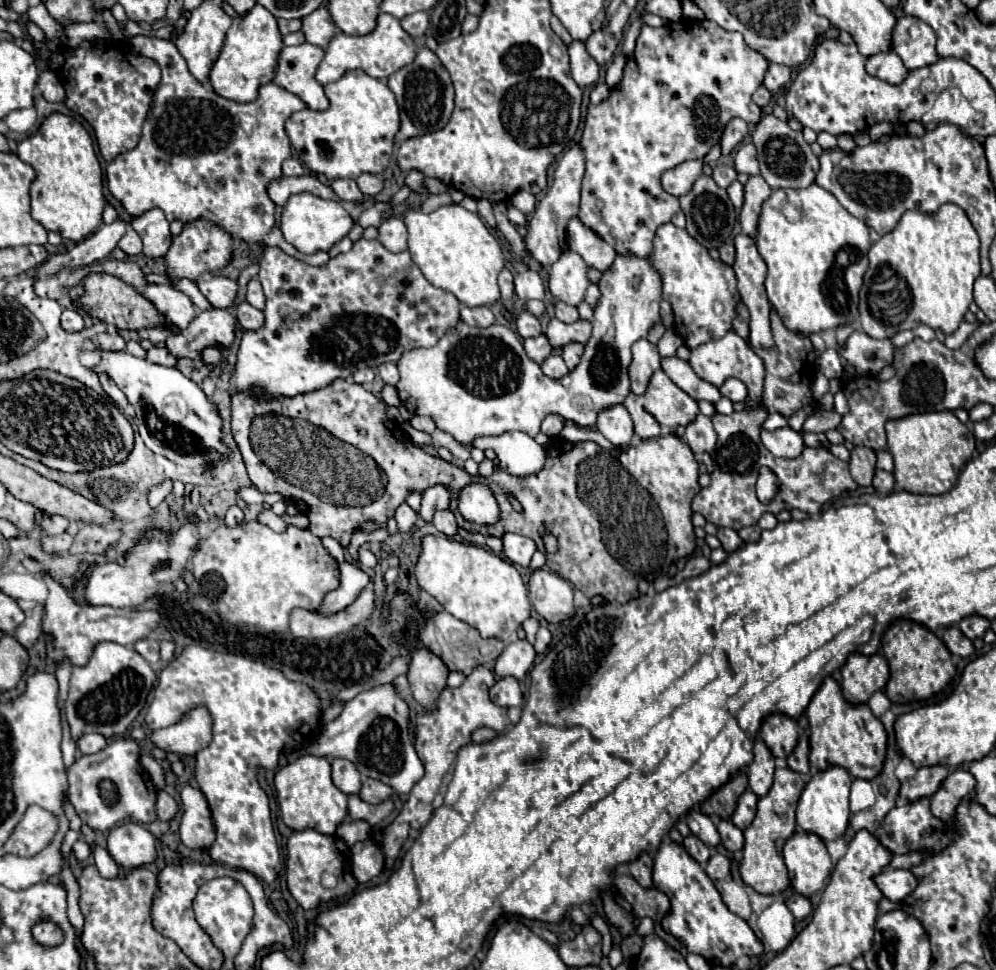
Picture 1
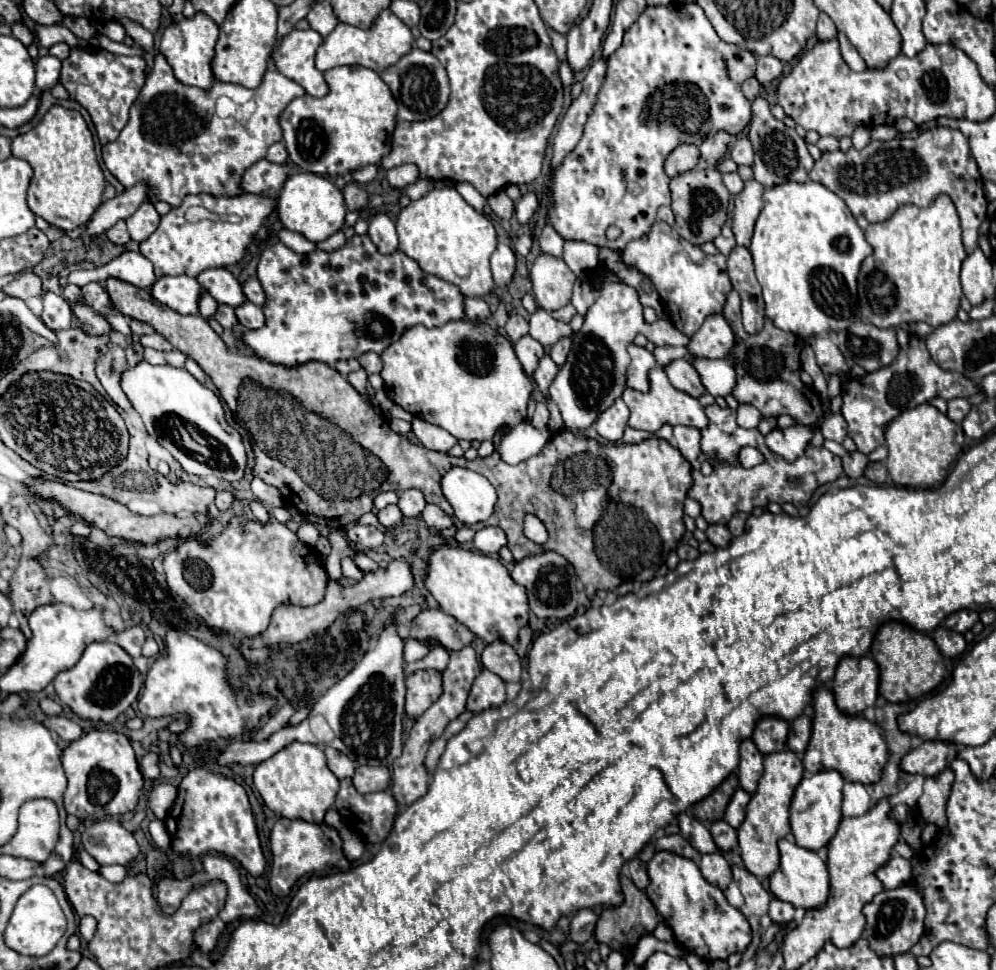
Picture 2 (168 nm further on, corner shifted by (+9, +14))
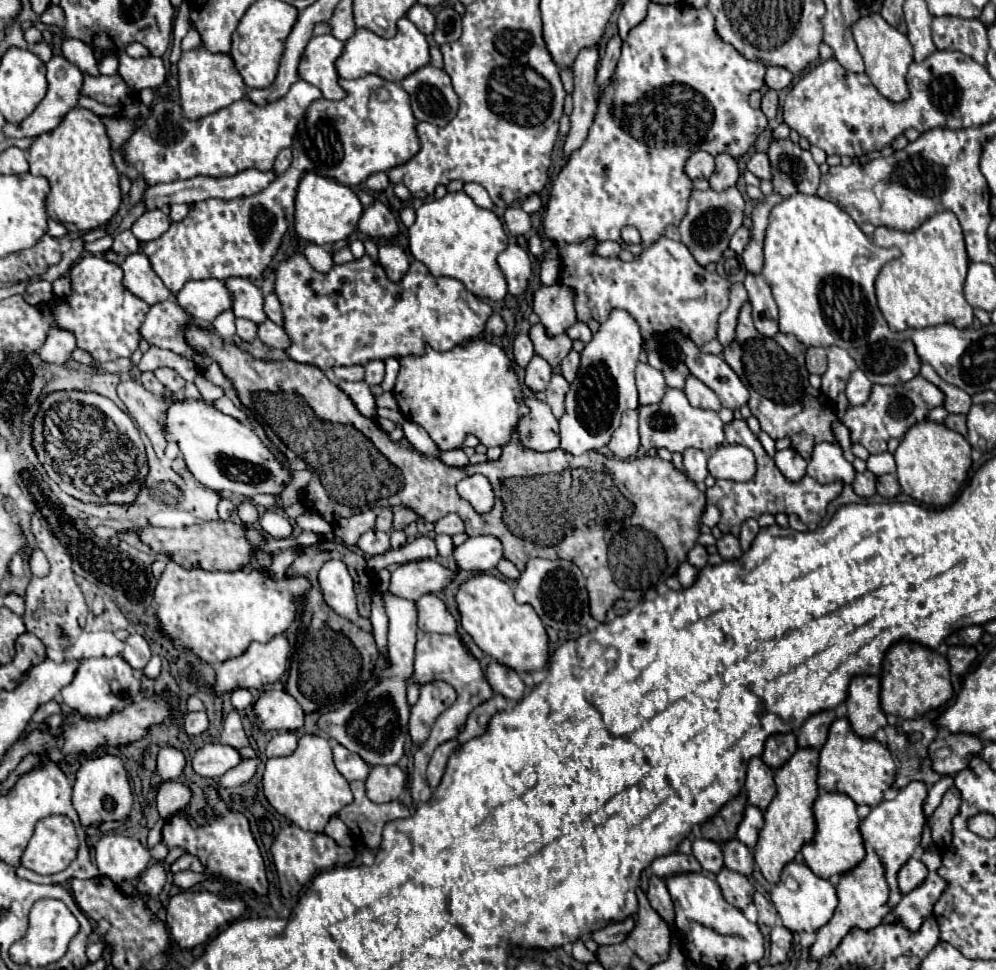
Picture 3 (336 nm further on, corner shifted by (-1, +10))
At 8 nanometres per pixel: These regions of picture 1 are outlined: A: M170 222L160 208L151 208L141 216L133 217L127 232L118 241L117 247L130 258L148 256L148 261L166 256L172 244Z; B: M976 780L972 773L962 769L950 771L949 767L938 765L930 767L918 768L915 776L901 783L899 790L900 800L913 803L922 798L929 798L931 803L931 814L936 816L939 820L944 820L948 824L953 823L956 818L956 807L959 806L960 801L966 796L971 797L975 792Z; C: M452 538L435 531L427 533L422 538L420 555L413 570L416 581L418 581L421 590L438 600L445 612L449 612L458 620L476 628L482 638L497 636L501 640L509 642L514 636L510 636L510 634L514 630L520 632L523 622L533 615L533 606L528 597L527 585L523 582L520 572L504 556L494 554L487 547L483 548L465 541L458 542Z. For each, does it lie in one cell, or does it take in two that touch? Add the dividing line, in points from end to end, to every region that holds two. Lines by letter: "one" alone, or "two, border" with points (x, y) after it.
A: two, border (129, 226), (142, 242), (142, 255)
B: two, border (949, 770), (940, 786), (930, 798)
C: one

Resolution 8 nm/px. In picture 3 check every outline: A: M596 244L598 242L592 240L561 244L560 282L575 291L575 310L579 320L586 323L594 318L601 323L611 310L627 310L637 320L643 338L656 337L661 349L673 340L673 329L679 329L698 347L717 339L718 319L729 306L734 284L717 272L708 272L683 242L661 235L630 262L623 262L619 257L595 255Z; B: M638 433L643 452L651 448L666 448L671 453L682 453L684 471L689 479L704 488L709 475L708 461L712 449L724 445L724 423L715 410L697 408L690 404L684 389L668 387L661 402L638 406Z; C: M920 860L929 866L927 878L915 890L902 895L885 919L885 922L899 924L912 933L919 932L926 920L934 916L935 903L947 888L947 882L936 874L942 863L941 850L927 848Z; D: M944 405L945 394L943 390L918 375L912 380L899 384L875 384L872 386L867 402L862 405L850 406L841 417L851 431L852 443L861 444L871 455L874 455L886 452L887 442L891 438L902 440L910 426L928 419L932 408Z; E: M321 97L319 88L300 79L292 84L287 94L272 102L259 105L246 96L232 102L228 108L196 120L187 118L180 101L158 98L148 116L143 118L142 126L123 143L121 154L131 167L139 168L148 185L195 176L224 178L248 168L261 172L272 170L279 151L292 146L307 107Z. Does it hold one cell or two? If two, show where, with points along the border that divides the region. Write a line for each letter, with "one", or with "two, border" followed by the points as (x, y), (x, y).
A: one
B: two, border (709, 452), (697, 447), (688, 446), (682, 453)
C: one
D: one
E: one

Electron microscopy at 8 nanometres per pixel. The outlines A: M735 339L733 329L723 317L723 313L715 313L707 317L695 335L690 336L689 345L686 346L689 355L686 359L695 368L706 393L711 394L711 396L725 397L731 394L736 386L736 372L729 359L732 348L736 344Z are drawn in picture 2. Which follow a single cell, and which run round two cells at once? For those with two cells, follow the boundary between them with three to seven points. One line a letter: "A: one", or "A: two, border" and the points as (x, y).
A: two, border (689, 354), (701, 357), (728, 358)

